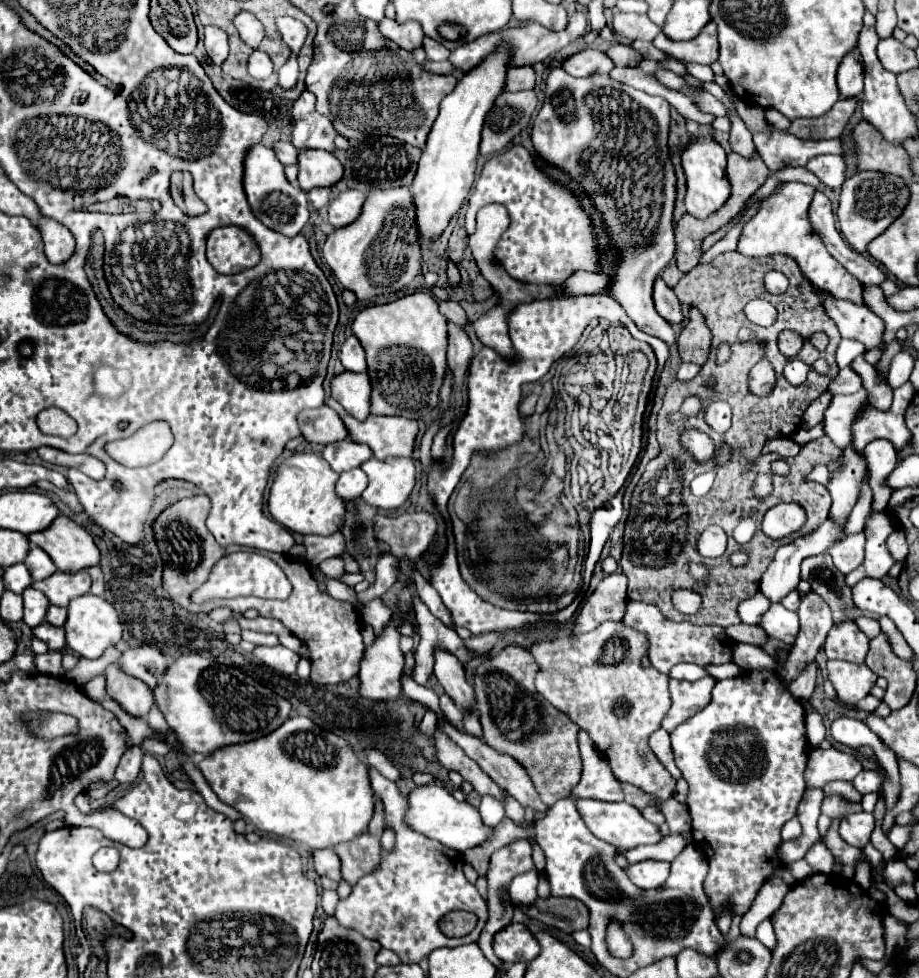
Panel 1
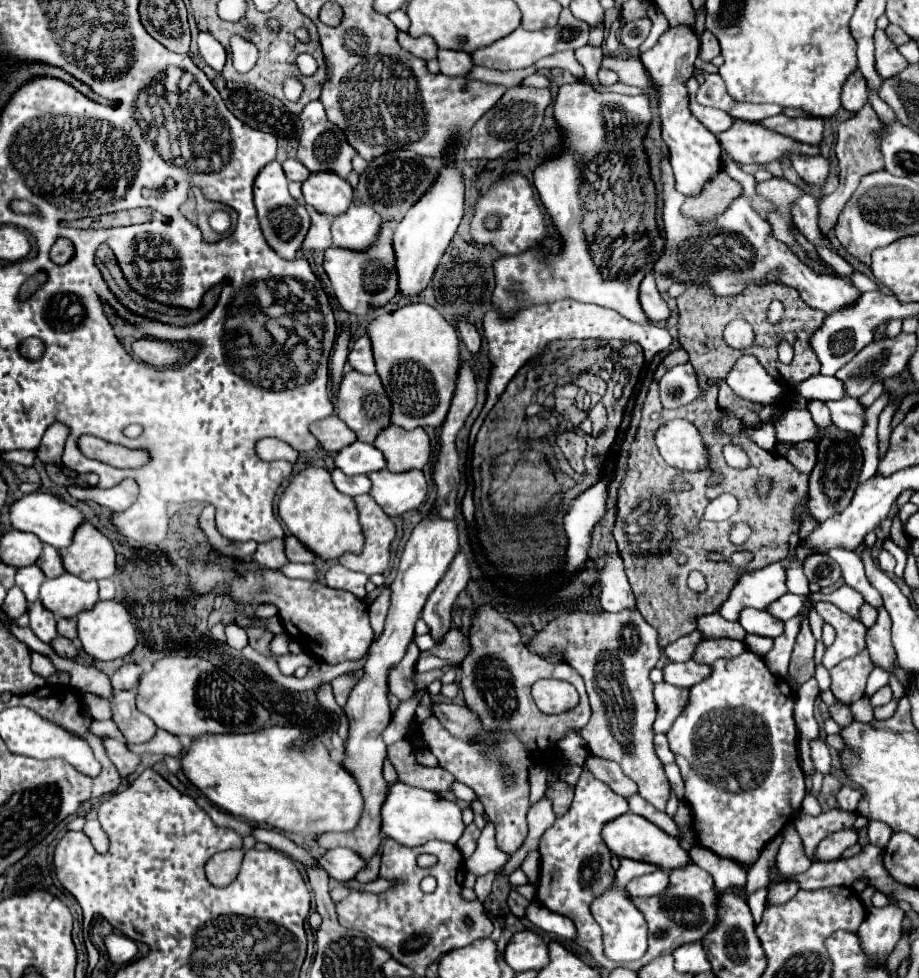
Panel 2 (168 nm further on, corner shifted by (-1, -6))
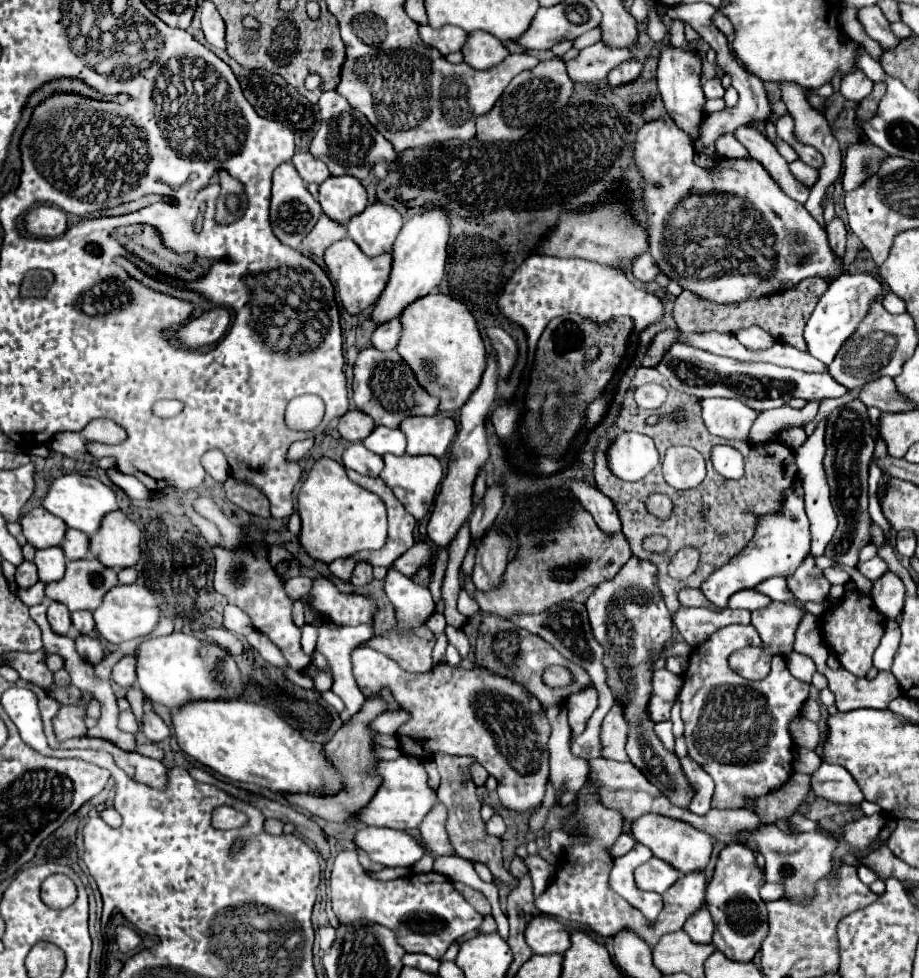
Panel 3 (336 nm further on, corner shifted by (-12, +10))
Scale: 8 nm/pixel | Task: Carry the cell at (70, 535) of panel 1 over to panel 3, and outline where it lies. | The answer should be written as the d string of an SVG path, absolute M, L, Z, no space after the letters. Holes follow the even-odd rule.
M120 510L110 512L102 528L90 538L90 554L110 568L134 566L140 558L140 528Z

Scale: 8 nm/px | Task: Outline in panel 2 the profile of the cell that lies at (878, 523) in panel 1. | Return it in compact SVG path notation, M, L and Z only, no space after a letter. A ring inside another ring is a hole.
M881 550L879 552L879 568L887 574L893 574L893 568L895 568L895 558L887 552L887 550Z

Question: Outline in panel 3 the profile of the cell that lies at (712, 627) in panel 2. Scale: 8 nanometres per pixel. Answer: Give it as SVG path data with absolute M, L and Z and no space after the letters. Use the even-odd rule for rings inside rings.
M684 588L678 598L680 598L680 604L682 606L702 606L702 608L710 608L714 612L722 612L722 608L714 608L706 600L706 596L702 596L702 592L700 590L694 590L694 588Z

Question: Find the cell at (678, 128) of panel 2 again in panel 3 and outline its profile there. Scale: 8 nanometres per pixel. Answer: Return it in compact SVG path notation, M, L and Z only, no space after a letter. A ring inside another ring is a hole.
M668 44L660 52L656 78L658 78L658 90L662 94L666 112L668 112L668 116L672 116L672 120L678 122L678 126L692 140L696 140L696 136L698 136L696 132L698 132L698 124L702 124L704 104L706 104L706 96L704 96L702 86L700 86L700 72L702 72L702 60L700 60L698 50L694 50L694 48L676 48L676 46Z

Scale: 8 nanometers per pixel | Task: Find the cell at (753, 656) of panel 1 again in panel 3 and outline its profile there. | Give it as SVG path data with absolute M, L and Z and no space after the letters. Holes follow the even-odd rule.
M680 608L674 614L674 626L682 634L684 642L696 648L704 640L708 640L718 628L730 626L730 624L748 624L750 612L748 610L722 610L712 612L706 608Z

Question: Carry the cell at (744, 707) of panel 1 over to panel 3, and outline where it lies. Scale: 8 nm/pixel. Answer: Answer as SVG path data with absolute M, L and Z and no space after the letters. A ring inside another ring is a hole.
M732 624L726 628L720 628L700 644L692 654L690 654L690 666L682 674L684 688L680 692L680 704L682 704L682 722L686 726L684 738L688 744L688 756L696 760L706 774L712 776L716 790L712 796L712 808L718 810L752 810L752 802L760 796L766 796L768 792L776 792L790 780L794 774L794 740L788 730L790 722L796 720L802 712L804 702L808 700L810 684L800 682L794 678L786 666L784 656L774 656L772 658L772 670L766 678L762 680L746 680L732 672L728 658L732 652L744 648L744 646L762 646L758 632L754 630L752 624Z

